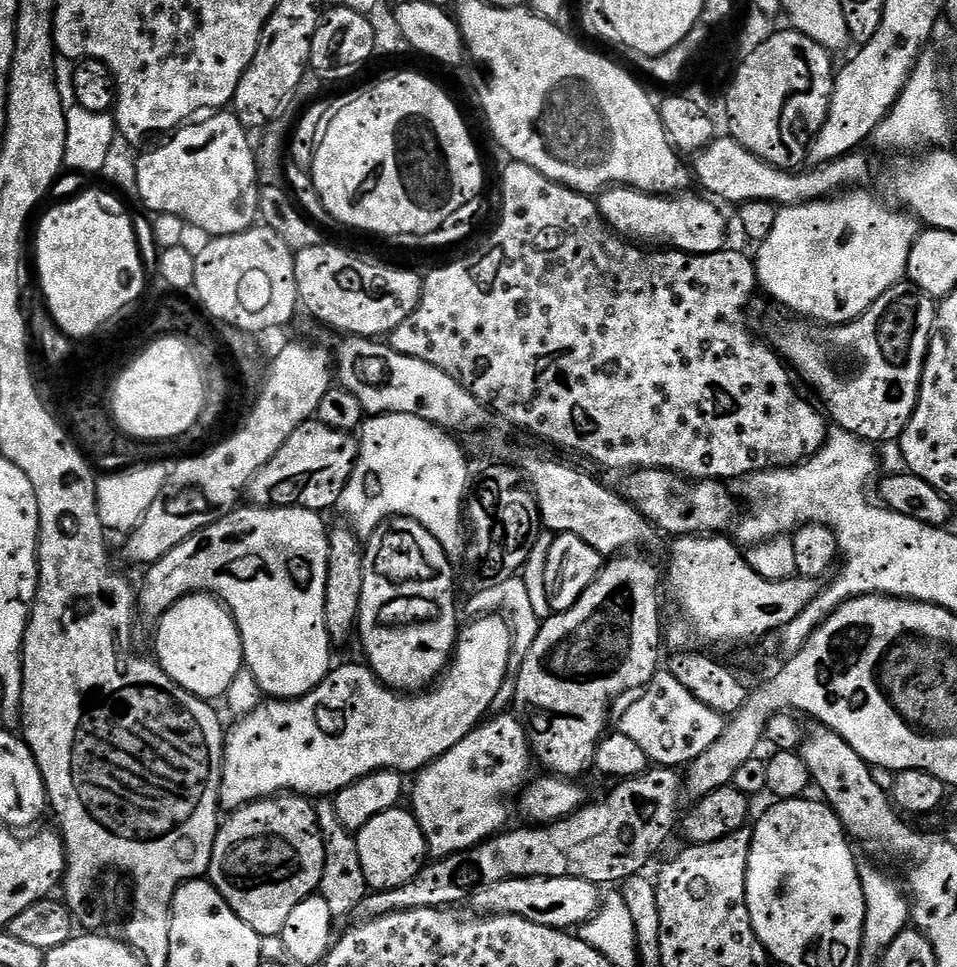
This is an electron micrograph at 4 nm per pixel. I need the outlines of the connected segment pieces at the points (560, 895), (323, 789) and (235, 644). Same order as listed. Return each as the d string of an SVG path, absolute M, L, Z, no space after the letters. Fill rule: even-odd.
M534 878L487 884L471 893L471 911L476 914L517 916L538 926L576 930L600 911L602 892L582 878Z
M483 615L473 619L472 624L468 624L459 629L458 639L456 641L456 650L452 654L452 659L442 675L427 690L419 694L401 694L393 690L387 684L381 684L380 679L372 673L367 663L344 664L333 667L321 684L310 694L298 697L297 700L274 700L265 699L250 714L239 717L235 721L233 728L227 729L224 738L224 765L222 766L222 782L220 783L220 806L224 810L235 810L244 807L245 804L252 804L255 800L266 800L269 796L277 794L295 794L305 798L331 797L333 794L341 792L346 786L358 782L364 776L369 776L371 772L399 772L401 774L415 774L422 768L427 768L433 760L446 754L446 750L454 750L466 734L470 734L475 728L480 727L482 721L493 711L492 703L500 696L500 691L504 688L504 679L510 676L508 667L513 649L513 625L509 623L503 615Z
M193 592L192 595L182 598L169 612L165 612L155 628L155 659L158 661L160 669L175 684L182 686L182 690L194 694L200 700L216 702L219 696L220 699L227 697L230 682L234 682L236 675L245 667L244 647L240 641L240 632L236 628L236 620L217 597L206 592Z

